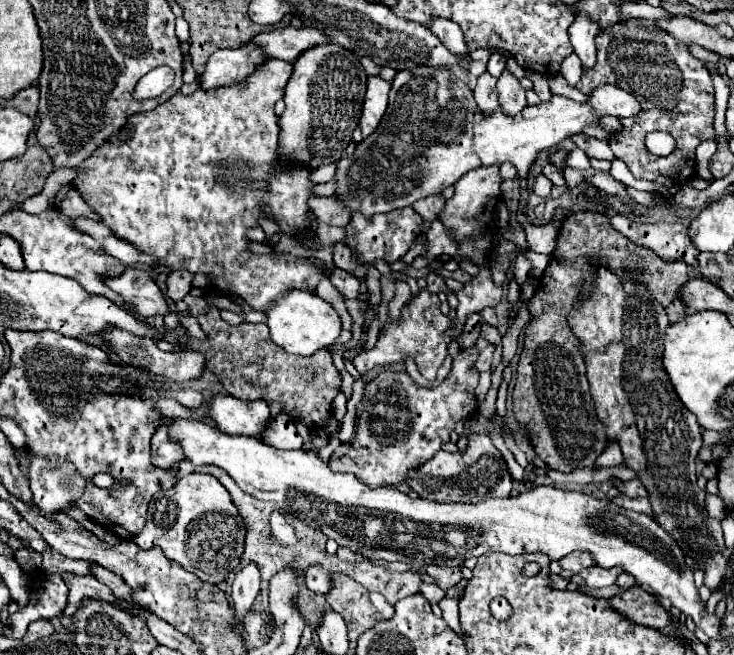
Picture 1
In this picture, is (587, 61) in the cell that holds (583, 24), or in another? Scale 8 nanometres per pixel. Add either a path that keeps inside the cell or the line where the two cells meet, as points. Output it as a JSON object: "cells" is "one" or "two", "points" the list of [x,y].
{"cells":"one","points":[[582,43]]}

